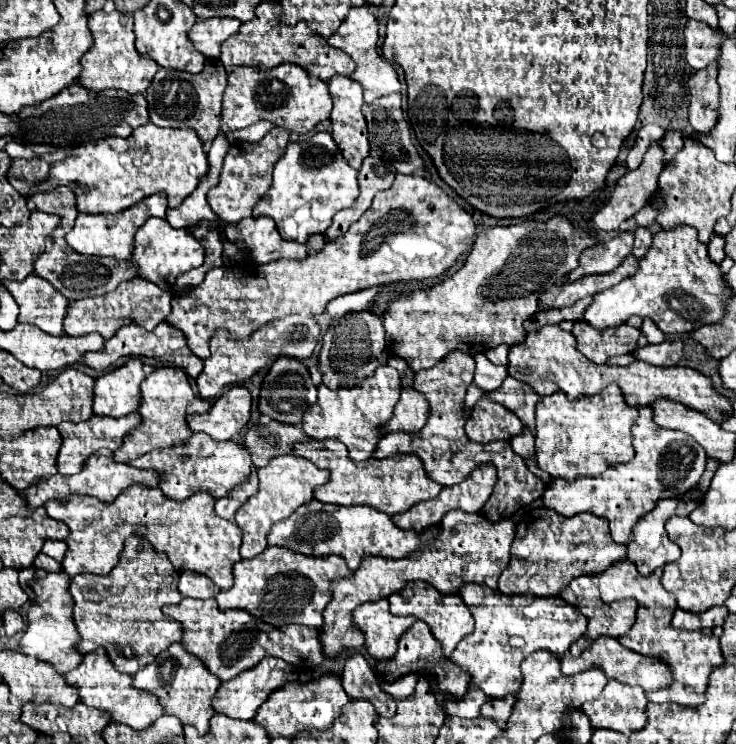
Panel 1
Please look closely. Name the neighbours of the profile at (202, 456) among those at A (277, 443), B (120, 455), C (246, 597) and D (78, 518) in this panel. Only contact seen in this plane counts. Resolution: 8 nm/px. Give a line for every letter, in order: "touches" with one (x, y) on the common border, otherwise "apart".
A: touches (248, 452)
B: touches (160, 448)
C: apart
D: touches (184, 499)

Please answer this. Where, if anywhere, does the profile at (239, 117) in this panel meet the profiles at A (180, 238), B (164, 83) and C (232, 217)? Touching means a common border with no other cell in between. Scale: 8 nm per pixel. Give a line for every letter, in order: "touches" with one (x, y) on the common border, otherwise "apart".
A: apart
B: touches (222, 99)
C: touches (283, 127)

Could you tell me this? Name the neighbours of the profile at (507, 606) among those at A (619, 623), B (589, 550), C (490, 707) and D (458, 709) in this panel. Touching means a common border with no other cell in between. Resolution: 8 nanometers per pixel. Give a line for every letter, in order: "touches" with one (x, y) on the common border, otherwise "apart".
A: touches (574, 607)
B: touches (526, 591)
C: touches (501, 697)
D: touches (481, 691)

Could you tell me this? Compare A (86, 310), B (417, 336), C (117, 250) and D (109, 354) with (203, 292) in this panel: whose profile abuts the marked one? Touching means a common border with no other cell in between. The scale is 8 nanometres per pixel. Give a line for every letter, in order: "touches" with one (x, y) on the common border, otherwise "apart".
A: touches (170, 308)
B: touches (473, 242)
C: apart
D: touches (185, 340)

